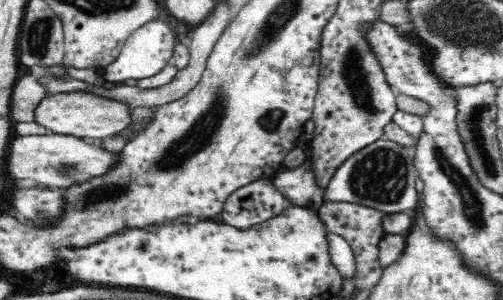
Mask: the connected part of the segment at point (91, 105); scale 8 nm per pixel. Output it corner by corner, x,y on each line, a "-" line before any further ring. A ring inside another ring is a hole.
76,91
76,93
58,93
44,96
38,105
34,106
34,119
38,127
44,127
50,134
70,135
78,138
90,137
104,139
114,137
121,129
124,129
130,118
127,117
127,105
96,97
91,93

